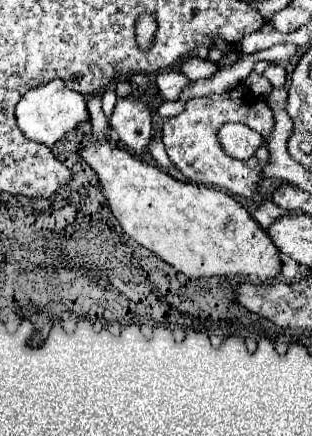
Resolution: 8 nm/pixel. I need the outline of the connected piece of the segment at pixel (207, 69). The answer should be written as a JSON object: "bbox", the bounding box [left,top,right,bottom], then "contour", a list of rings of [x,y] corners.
{"bbox":[181,56,217,82],"contour":[[[193,56],[193,58],[181,62],[181,70],[189,80],[197,82],[203,78],[211,78],[217,72],[217,64],[213,64],[211,60],[201,60],[201,58]]]}

